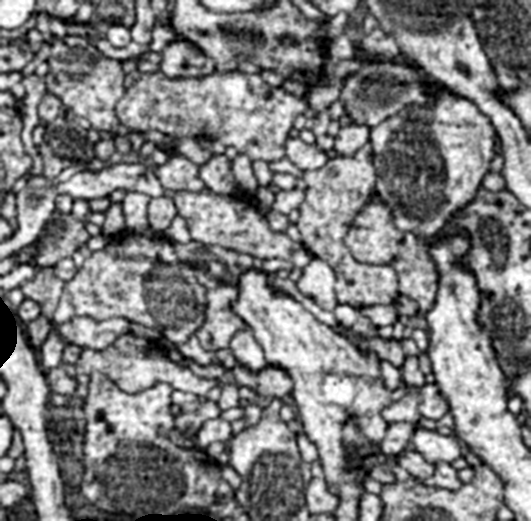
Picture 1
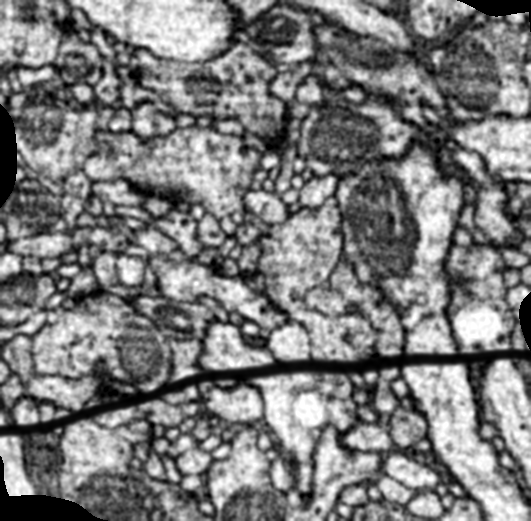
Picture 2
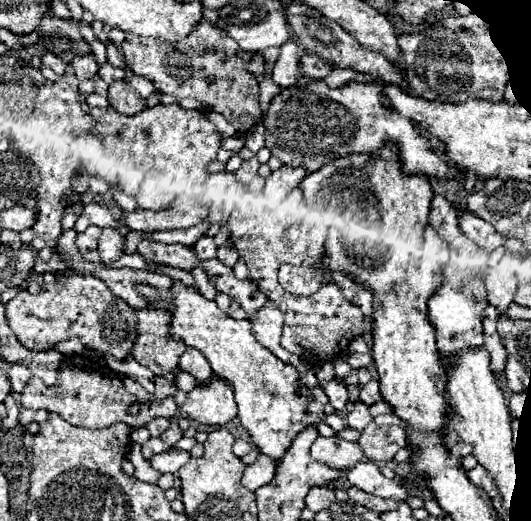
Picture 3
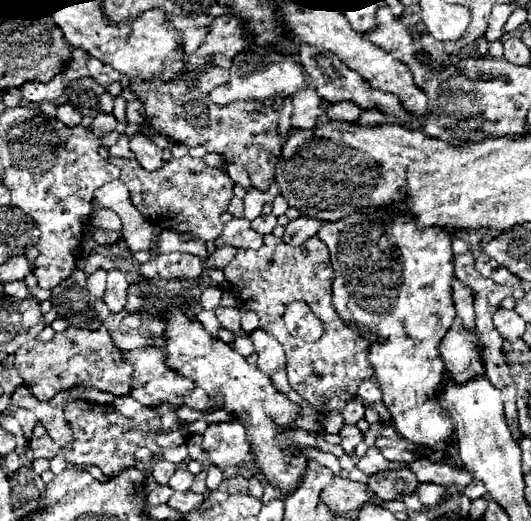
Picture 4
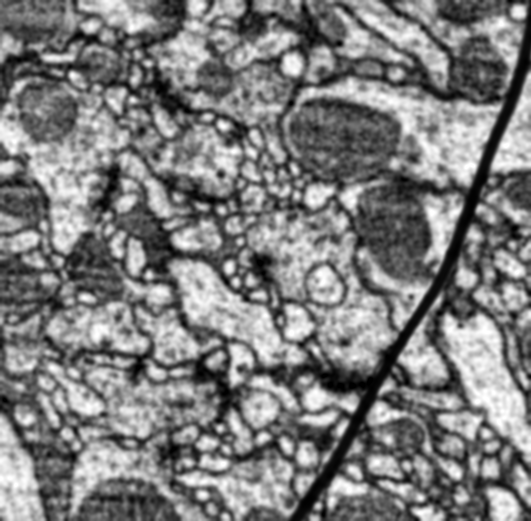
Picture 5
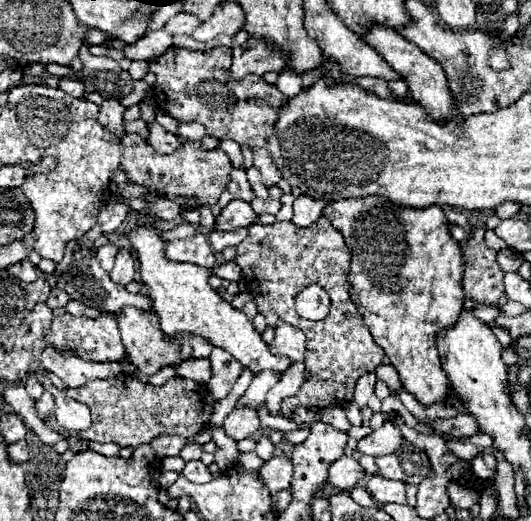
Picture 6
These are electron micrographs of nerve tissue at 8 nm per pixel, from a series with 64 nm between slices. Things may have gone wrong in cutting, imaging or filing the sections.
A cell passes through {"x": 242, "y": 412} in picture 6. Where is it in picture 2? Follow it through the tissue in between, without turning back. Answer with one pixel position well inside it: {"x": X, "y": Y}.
{"x": 244, "y": 405}

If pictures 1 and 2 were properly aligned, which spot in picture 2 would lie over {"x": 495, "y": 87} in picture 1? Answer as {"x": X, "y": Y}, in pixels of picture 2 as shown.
{"x": 460, "y": 133}

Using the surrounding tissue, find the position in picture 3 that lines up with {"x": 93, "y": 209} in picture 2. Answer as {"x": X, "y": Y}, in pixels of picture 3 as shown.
{"x": 76, "y": 182}

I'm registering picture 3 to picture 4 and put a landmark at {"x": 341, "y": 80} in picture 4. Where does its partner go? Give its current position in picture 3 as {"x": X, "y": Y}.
{"x": 324, "y": 32}

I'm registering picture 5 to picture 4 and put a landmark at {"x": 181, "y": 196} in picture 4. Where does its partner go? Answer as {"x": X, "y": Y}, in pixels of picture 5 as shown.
{"x": 198, "y": 162}

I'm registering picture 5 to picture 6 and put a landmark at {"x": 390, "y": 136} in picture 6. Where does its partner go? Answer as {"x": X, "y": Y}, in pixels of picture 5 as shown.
{"x": 400, "y": 119}

